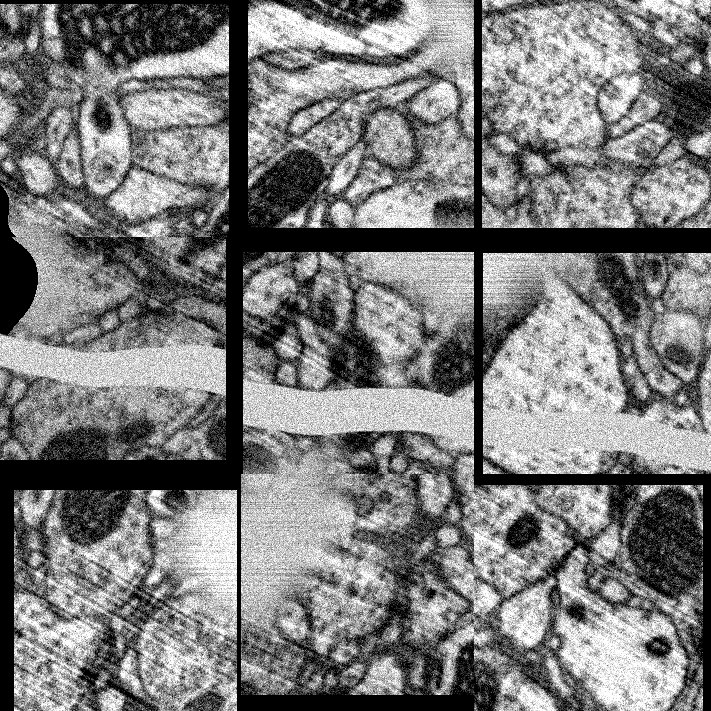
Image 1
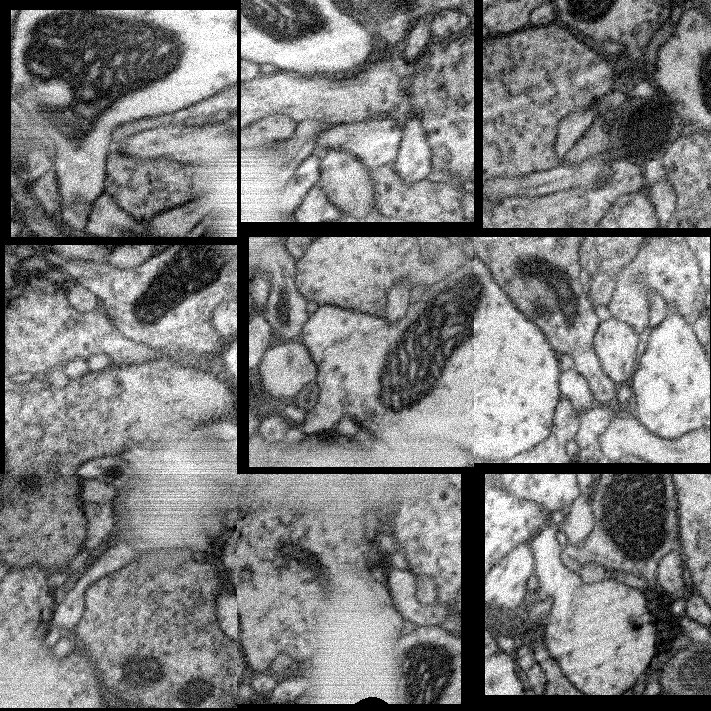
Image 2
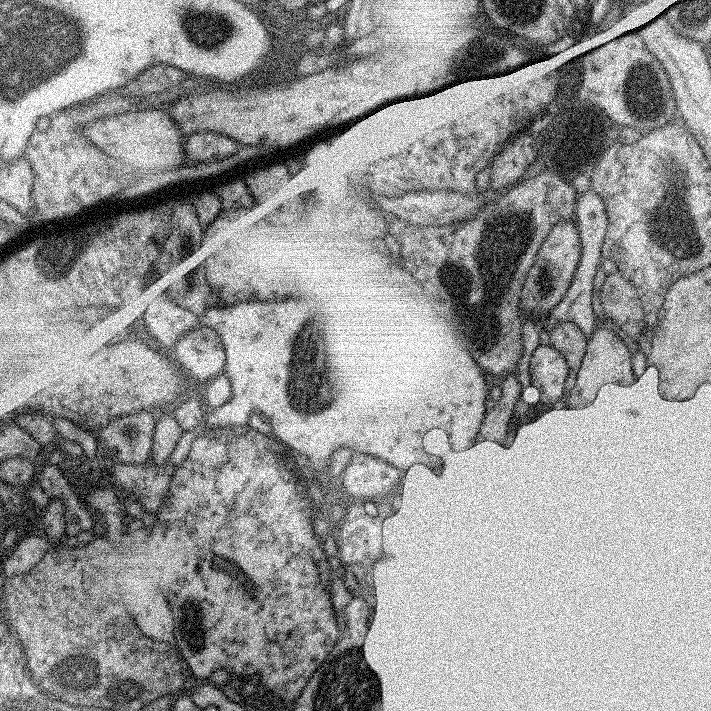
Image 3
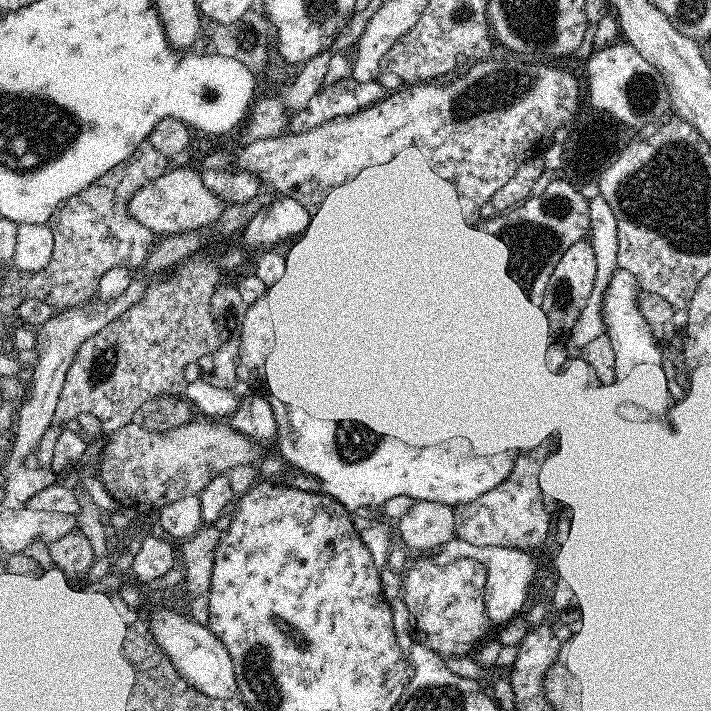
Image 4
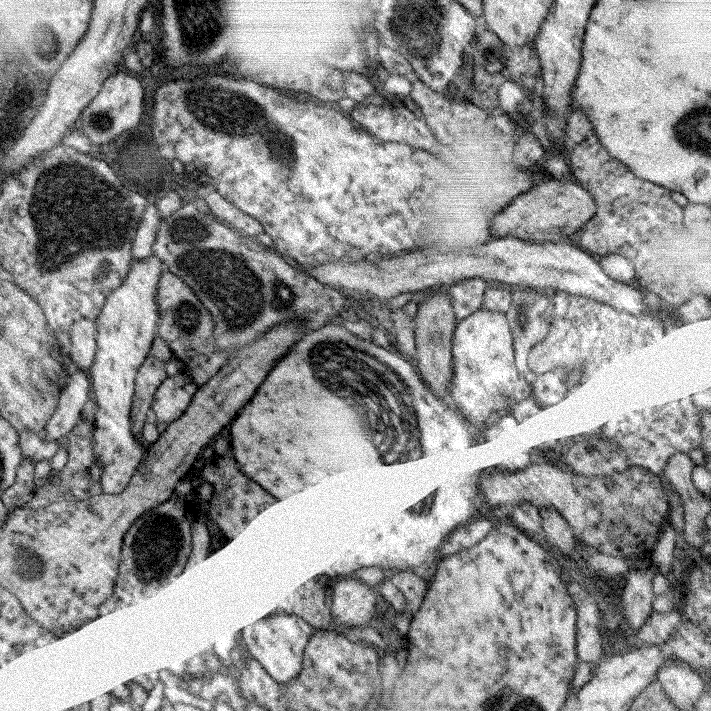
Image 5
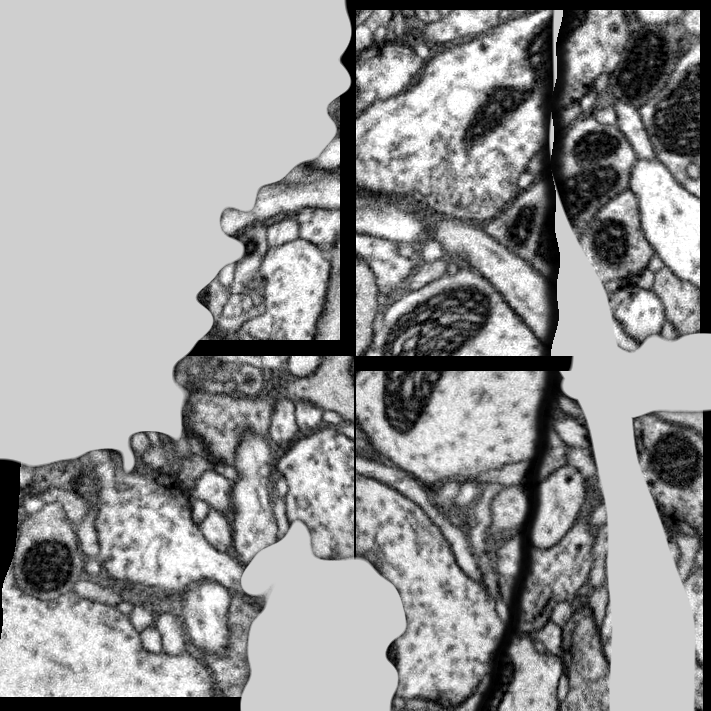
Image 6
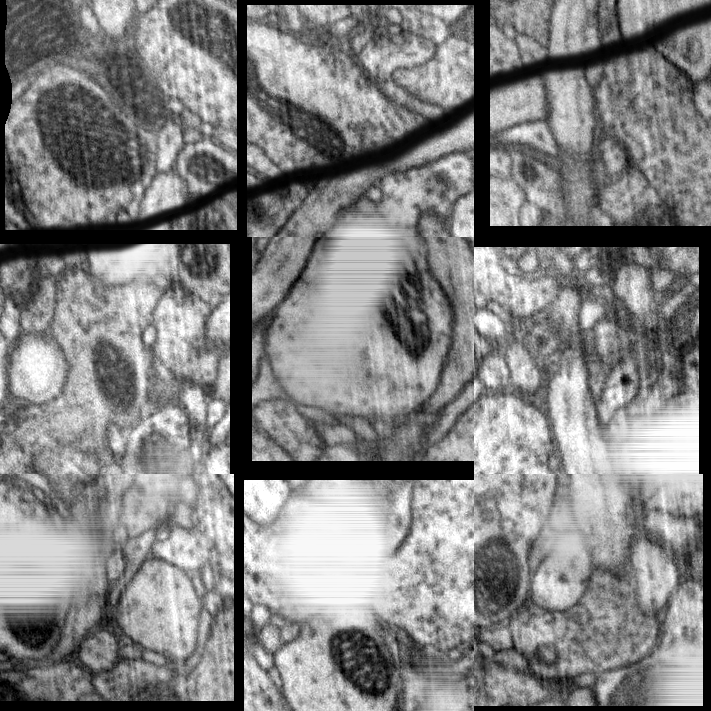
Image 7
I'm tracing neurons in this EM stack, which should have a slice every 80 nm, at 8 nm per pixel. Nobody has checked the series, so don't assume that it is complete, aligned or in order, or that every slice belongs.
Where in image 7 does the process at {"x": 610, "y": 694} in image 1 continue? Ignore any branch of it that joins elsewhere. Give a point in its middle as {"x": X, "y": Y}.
{"x": 159, "y": 608}

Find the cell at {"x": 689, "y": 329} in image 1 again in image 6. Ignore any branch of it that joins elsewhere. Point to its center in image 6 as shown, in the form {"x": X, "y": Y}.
{"x": 641, "y": 311}

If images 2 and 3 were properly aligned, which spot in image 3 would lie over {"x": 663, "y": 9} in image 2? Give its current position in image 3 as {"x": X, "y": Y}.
{"x": 586, "y": 18}

